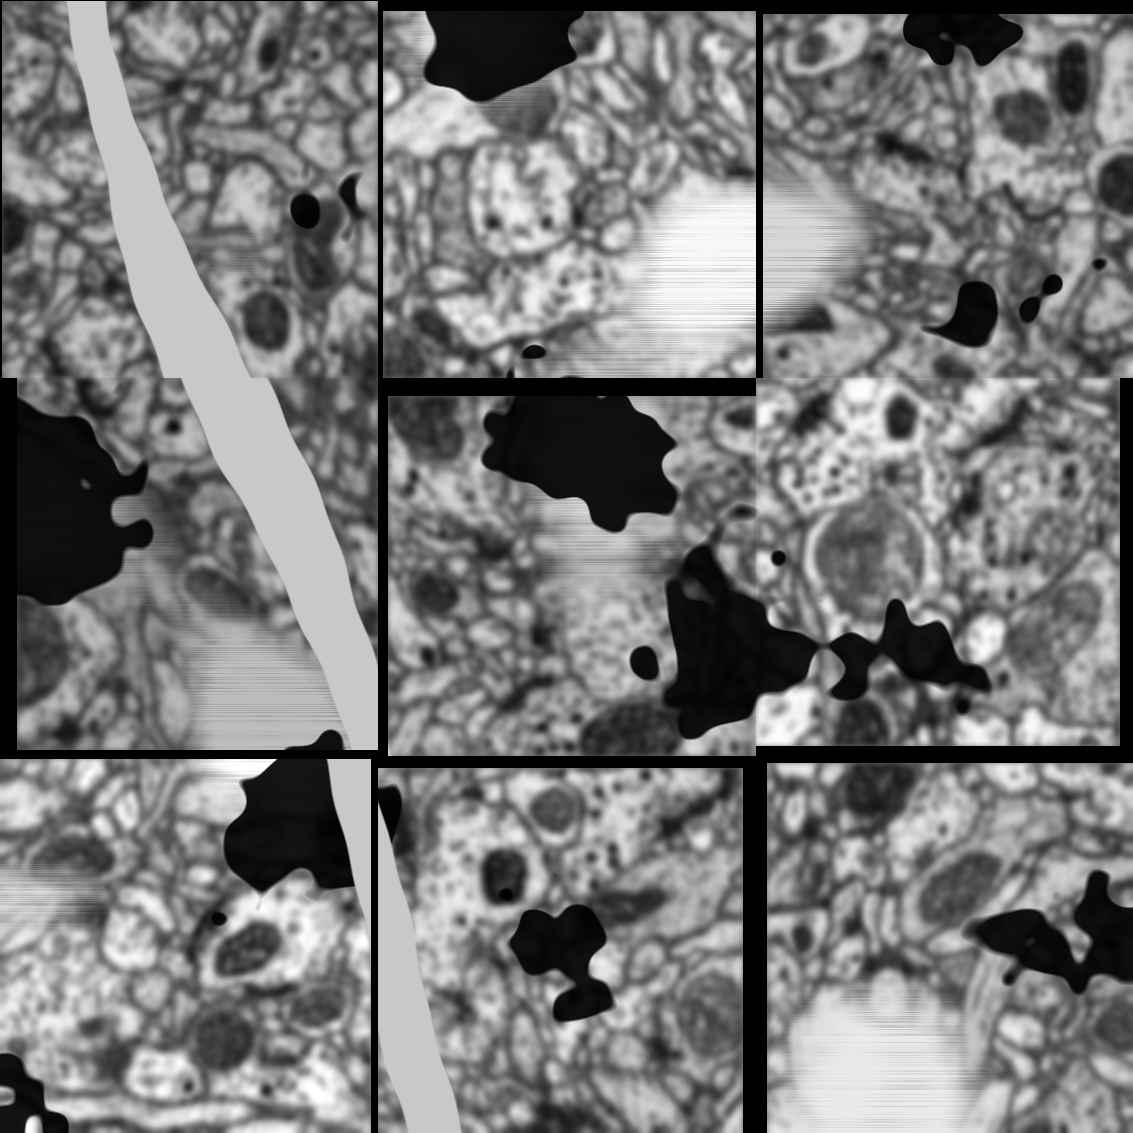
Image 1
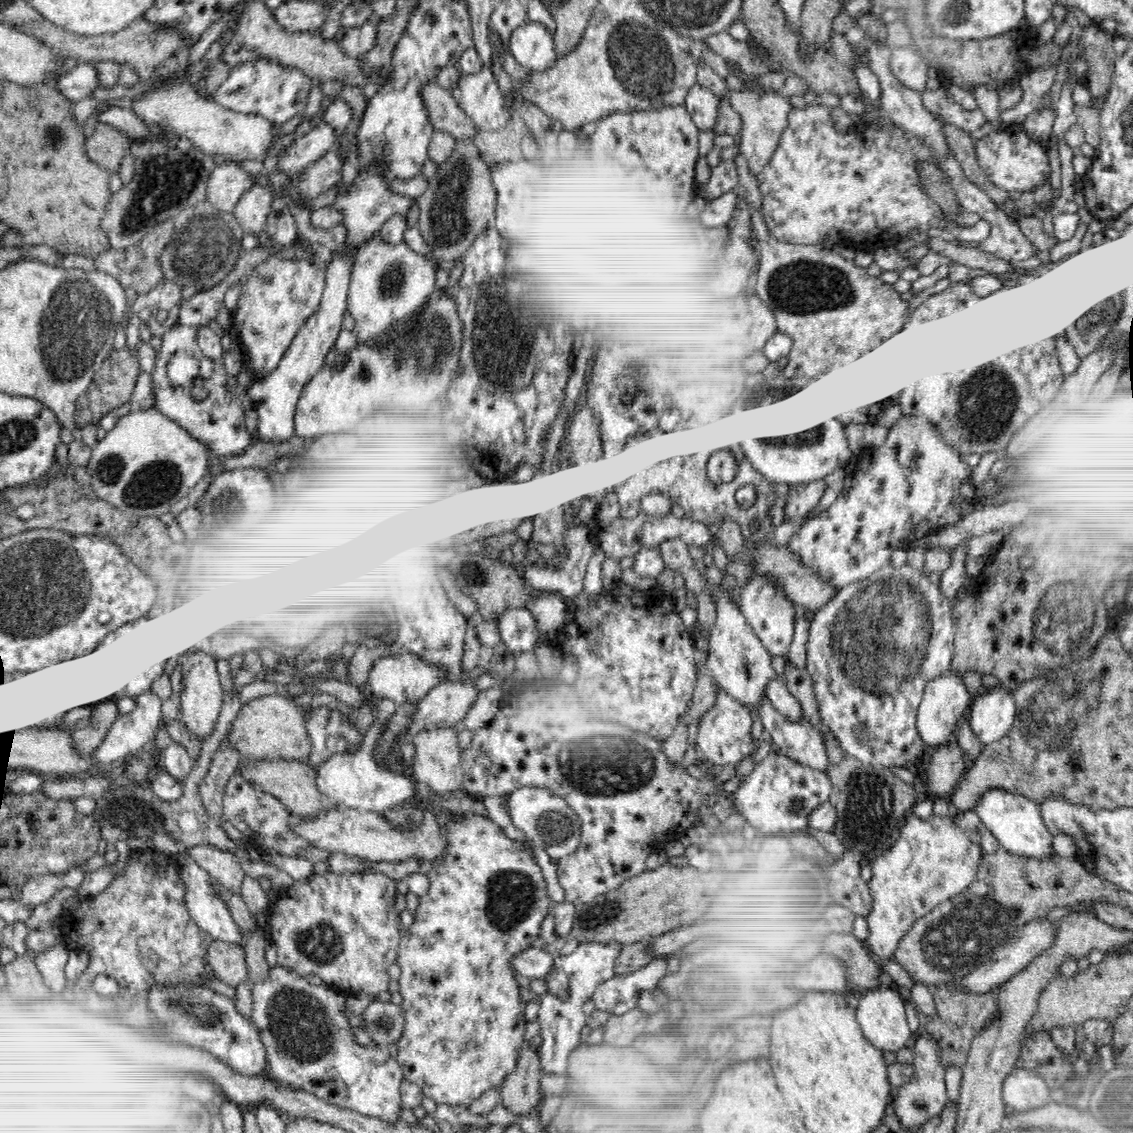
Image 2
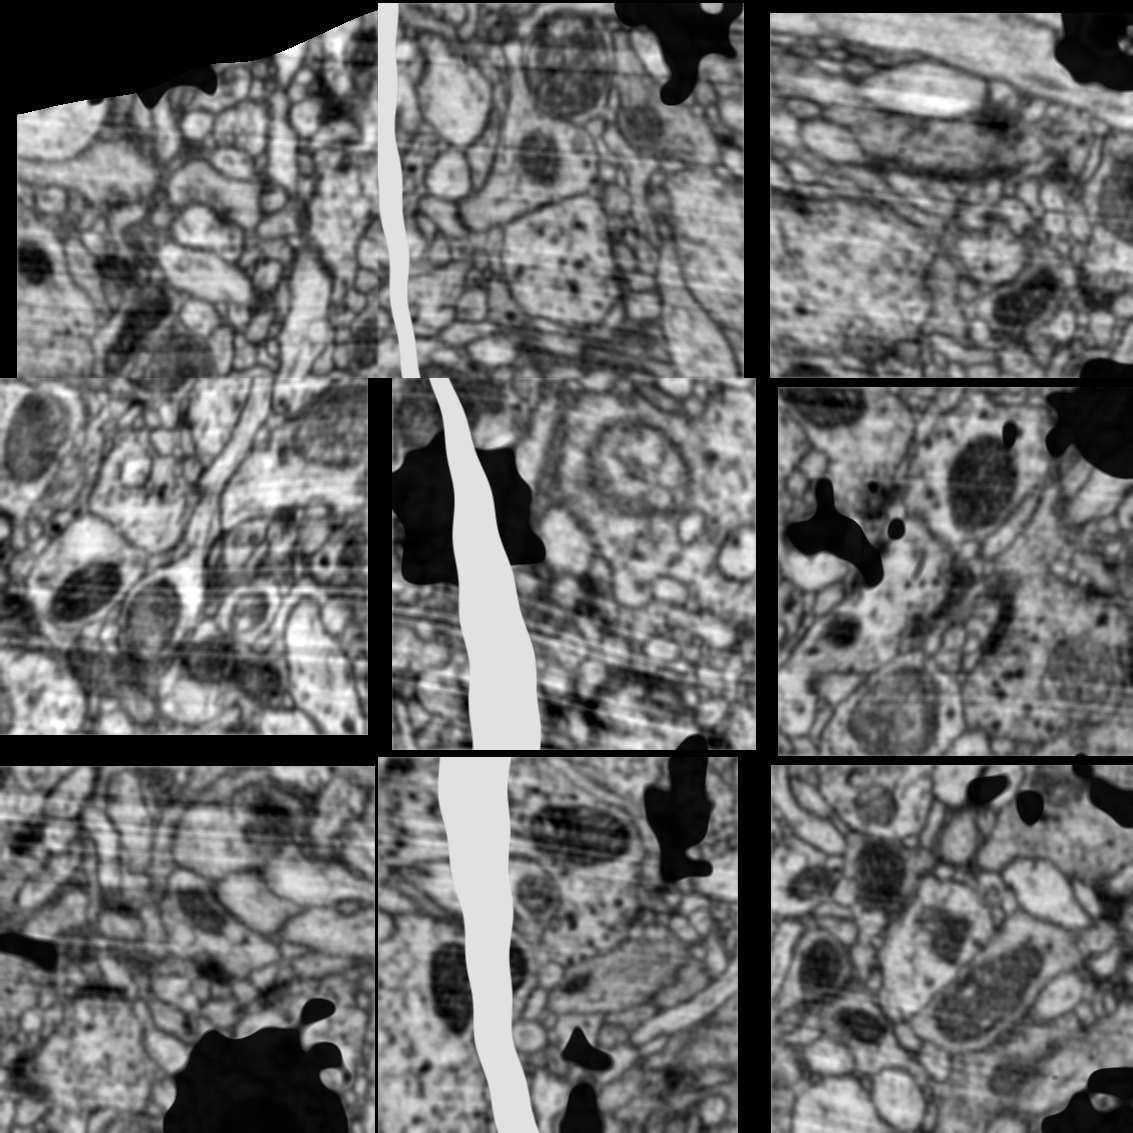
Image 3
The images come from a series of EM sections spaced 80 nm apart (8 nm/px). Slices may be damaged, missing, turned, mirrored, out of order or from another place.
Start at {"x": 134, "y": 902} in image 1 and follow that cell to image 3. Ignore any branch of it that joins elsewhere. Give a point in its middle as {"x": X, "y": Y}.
{"x": 177, "y": 990}

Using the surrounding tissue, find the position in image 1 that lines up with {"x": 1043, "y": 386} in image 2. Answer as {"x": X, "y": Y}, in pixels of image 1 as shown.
{"x": 1002, "y": 351}

